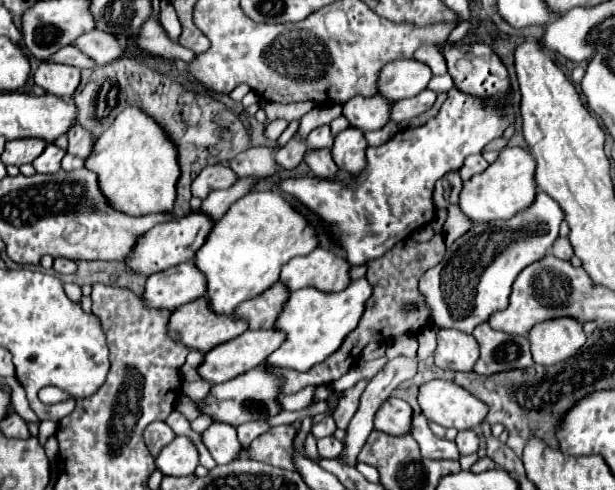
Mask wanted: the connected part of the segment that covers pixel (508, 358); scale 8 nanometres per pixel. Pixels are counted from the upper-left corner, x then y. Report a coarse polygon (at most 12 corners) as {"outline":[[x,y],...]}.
{"outline":[[477,327],[477,375],[527,369],[527,337]]}

